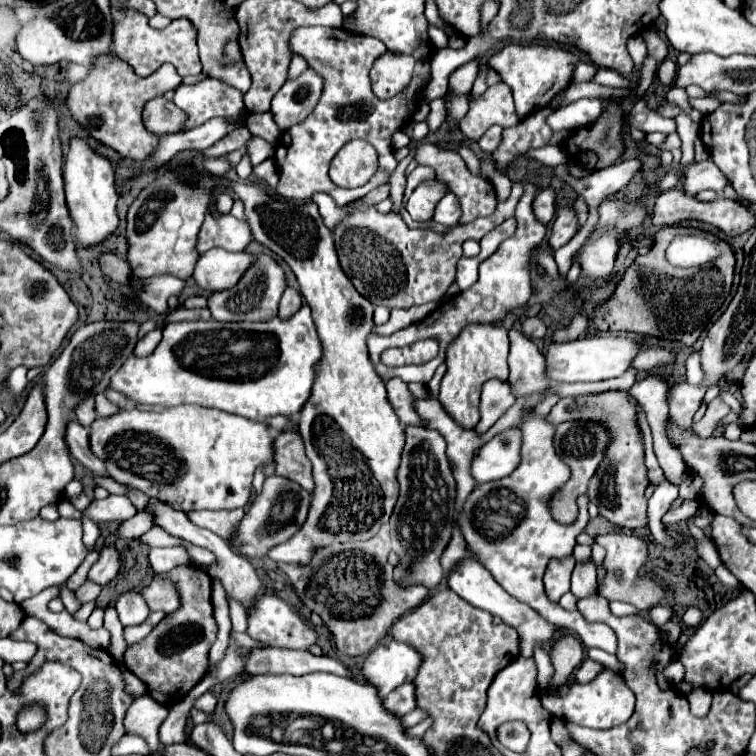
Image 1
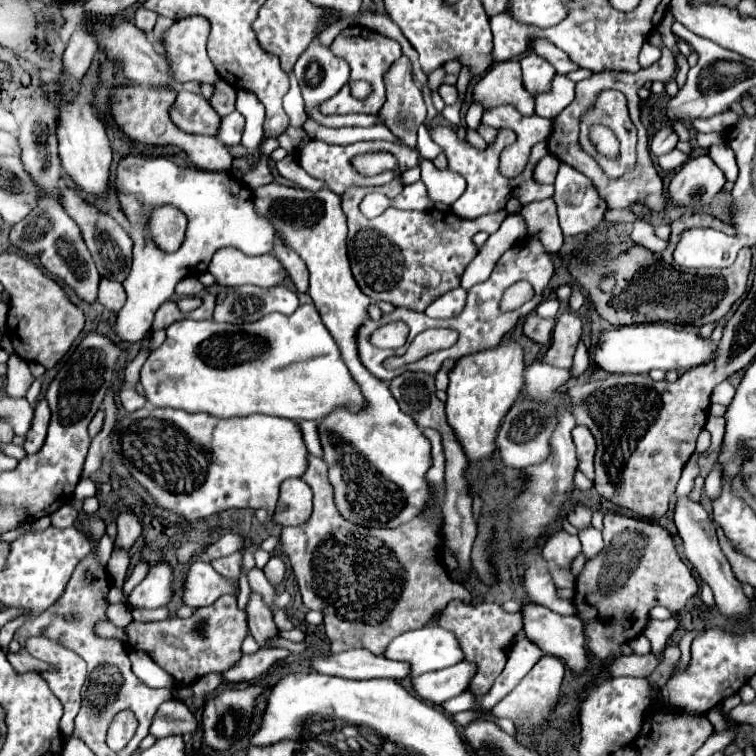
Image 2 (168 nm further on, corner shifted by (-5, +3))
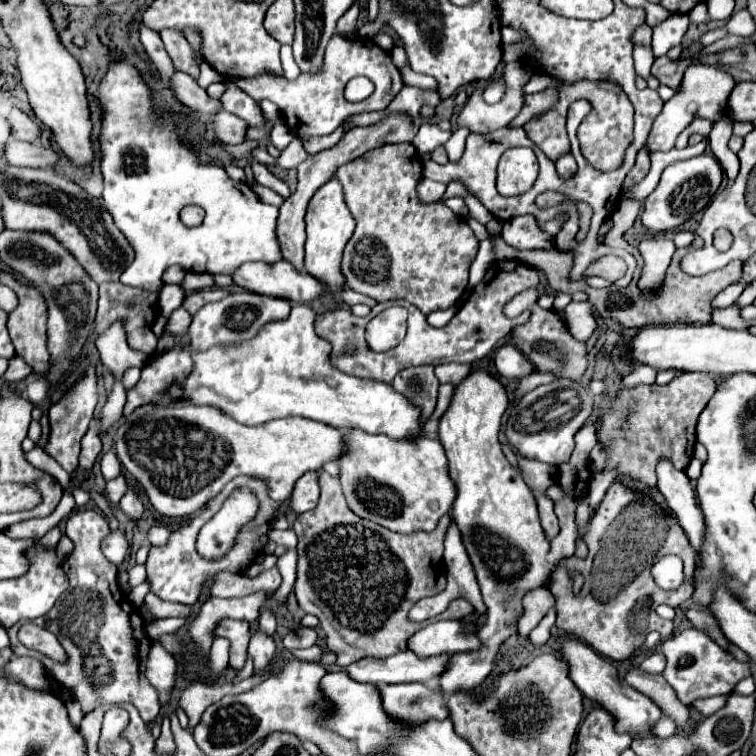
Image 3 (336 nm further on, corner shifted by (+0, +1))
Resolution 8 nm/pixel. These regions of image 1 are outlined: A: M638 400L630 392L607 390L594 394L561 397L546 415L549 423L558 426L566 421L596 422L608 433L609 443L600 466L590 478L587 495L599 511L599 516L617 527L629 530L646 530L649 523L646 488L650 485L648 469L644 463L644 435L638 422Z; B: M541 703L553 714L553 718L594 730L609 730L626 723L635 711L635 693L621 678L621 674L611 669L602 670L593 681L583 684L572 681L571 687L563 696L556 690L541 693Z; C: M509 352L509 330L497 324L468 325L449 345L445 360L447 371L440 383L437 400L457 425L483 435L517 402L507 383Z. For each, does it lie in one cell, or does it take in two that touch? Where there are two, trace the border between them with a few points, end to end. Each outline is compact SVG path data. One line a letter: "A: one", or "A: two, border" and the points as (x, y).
A: one
B: one
C: two, border (506, 381), (490, 378), (481, 387), (478, 405), (480, 415), (473, 429)

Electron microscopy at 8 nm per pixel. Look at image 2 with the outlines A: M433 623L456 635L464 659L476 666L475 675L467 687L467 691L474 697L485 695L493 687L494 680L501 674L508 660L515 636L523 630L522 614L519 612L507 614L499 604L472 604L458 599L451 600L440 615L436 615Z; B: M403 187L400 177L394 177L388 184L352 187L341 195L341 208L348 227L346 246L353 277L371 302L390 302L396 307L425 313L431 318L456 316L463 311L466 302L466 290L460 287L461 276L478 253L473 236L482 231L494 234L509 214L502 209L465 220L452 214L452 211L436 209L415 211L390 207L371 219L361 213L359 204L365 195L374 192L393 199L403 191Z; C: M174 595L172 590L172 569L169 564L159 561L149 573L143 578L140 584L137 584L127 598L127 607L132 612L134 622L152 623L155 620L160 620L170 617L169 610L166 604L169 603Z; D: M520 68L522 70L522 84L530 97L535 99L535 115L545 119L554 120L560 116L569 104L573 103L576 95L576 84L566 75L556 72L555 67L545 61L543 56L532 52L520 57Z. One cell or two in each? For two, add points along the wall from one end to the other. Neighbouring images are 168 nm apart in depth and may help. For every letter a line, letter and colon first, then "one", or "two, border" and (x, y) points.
A: one
B: two, border (459, 287), (454, 287), (439, 295), (424, 310), (425, 312)
C: two, border (165, 606), (133, 608), (131, 610)
D: two, border (558, 73), (552, 78), (550, 87), (534, 97)

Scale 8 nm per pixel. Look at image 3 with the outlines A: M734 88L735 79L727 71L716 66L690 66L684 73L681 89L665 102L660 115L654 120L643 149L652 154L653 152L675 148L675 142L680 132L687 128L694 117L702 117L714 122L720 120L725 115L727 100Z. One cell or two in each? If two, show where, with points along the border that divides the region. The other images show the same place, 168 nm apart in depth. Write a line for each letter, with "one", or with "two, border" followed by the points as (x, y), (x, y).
A: one

